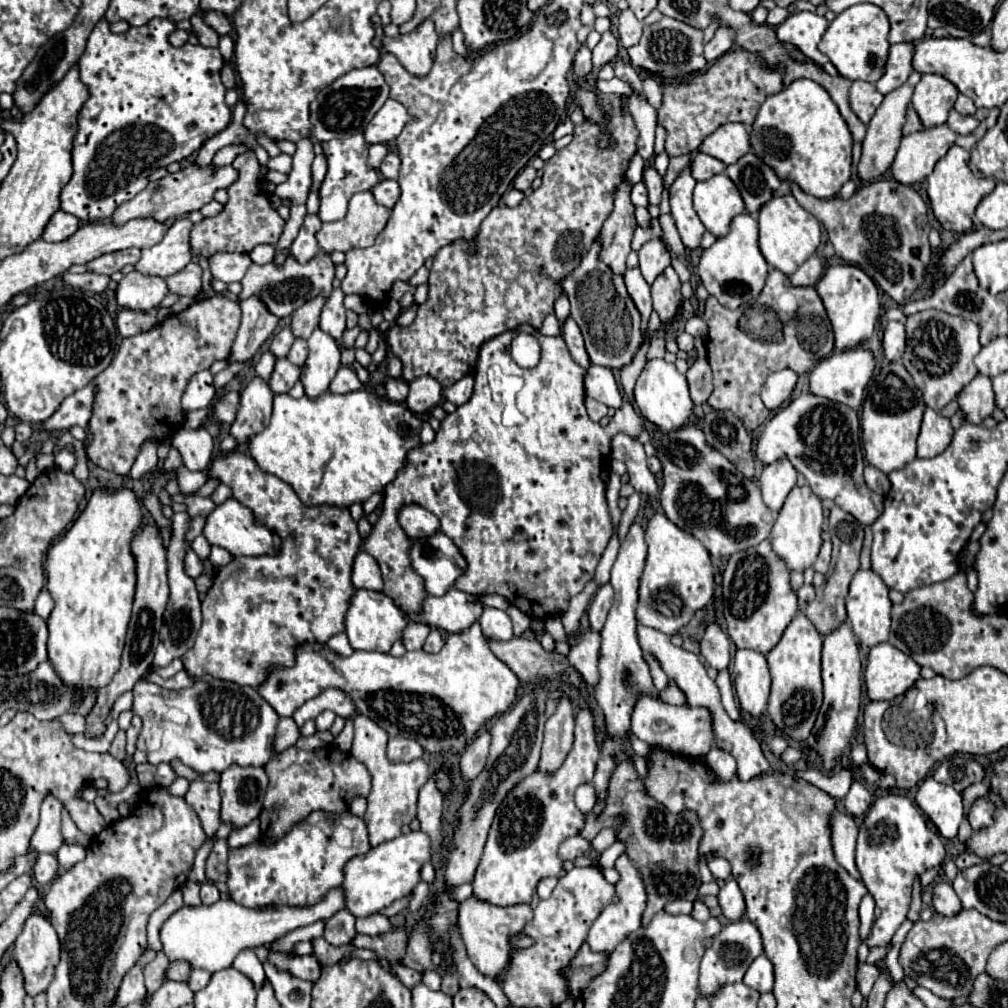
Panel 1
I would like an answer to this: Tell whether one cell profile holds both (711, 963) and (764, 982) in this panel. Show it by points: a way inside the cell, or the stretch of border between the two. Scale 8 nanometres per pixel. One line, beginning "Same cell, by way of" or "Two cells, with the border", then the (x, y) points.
Two cells, with the border (743, 982), (750, 964), (764, 953)

